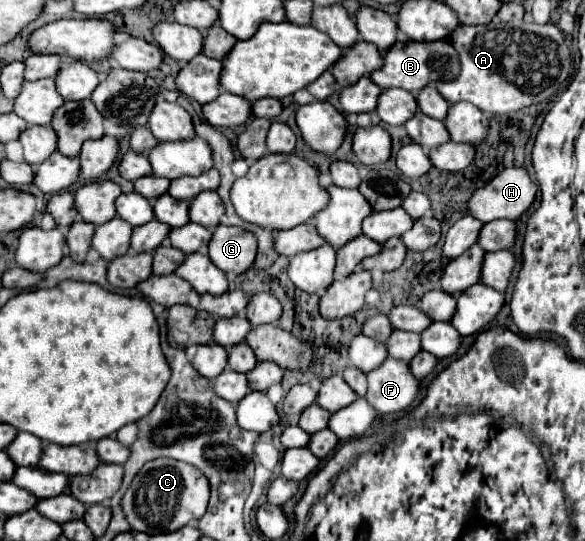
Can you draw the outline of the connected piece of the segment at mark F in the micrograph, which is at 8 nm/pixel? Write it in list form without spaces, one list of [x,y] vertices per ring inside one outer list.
[[[387,357],[383,365],[367,373],[369,389],[367,403],[379,413],[397,413],[413,403],[419,391],[419,381],[411,375],[409,365],[399,359]]]

